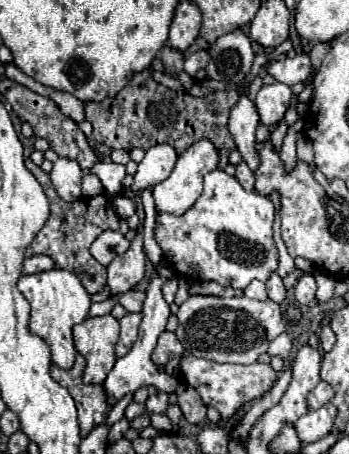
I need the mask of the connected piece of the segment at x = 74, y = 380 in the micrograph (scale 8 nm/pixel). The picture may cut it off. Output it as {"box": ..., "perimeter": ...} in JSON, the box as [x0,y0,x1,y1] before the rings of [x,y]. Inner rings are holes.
{"box":[50,354,112,438],"perimeter":[[[78,354],[76,362],[70,370],[62,370],[54,364],[52,364],[52,370],[50,370],[52,378],[60,386],[68,388],[70,396],[76,402],[82,438],[86,438],[98,424],[102,424],[106,420],[108,412],[112,410],[112,406],[108,404],[108,394],[106,394],[102,384],[84,384],[82,382],[84,366],[86,366],[86,360],[84,360],[82,354]]]}

